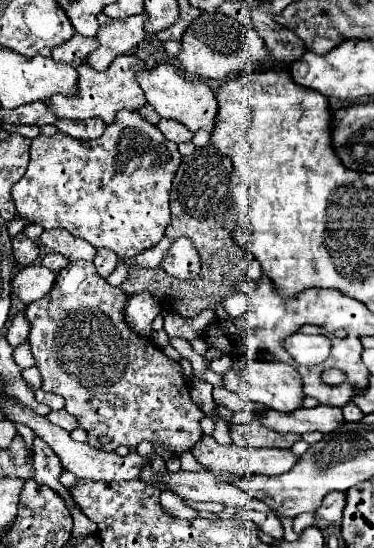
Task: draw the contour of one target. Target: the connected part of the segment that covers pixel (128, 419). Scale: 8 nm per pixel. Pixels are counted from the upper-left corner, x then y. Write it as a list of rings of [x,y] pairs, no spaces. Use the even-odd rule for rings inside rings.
[[[73,261],[69,263],[63,271],[57,273],[57,281],[53,285],[53,289],[41,297],[39,301],[35,303],[29,303],[27,309],[25,309],[25,315],[27,319],[31,321],[31,333],[29,333],[29,343],[31,343],[31,351],[33,351],[33,357],[35,357],[35,367],[41,371],[43,375],[43,385],[41,389],[47,391],[47,393],[57,393],[61,395],[67,403],[65,403],[65,409],[79,421],[81,429],[87,431],[87,445],[99,449],[99,451],[115,451],[119,445],[125,445],[125,447],[137,447],[143,439],[147,441],[155,441],[159,443],[161,447],[165,447],[167,451],[171,453],[181,453],[181,451],[189,451],[199,439],[201,439],[201,427],[199,427],[199,421],[203,419],[203,411],[199,409],[197,403],[193,403],[191,395],[189,395],[189,383],[185,381],[183,373],[181,373],[181,365],[171,361],[167,355],[163,355],[163,351],[159,347],[155,347],[151,343],[151,339],[147,337],[141,337],[137,333],[133,333],[133,329],[127,327],[125,323],[125,315],[123,315],[123,309],[125,309],[125,301],[127,301],[127,295],[121,291],[121,287],[111,287],[105,279],[101,279],[93,267],[91,261]],[[99,435],[109,435],[111,437],[111,443],[109,445],[101,445],[97,441]]]

